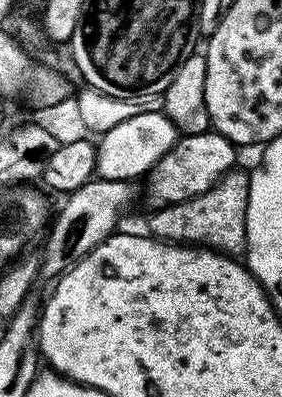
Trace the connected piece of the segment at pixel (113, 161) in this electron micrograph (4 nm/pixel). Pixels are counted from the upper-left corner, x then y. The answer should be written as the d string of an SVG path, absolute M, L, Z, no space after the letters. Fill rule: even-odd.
M150 109L147 113L134 113L115 125L110 125L96 141L97 176L104 181L129 181L134 177L145 178L164 155L179 141L180 134L172 119L165 112Z

